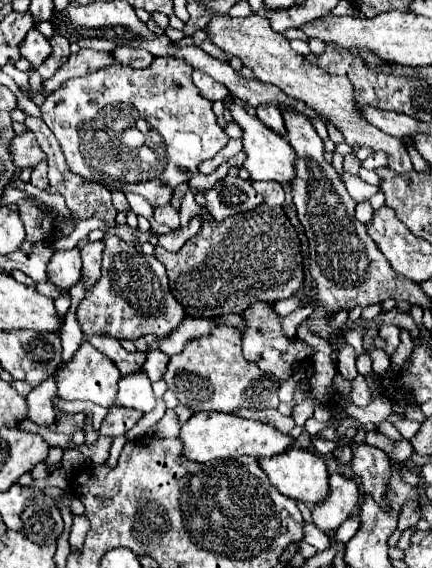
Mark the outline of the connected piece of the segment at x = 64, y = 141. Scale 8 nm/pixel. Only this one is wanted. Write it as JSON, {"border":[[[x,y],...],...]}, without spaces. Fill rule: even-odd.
{"border":[[[171,56],[155,58],[147,68],[141,68],[141,70],[135,70],[131,66],[111,64],[111,66],[105,66],[101,70],[93,72],[93,74],[87,74],[87,76],[81,76],[81,78],[73,78],[71,82],[65,82],[59,90],[55,90],[55,94],[49,94],[45,98],[45,102],[43,102],[43,106],[41,106],[43,120],[51,128],[51,132],[59,140],[59,144],[63,146],[63,154],[67,158],[67,164],[69,164],[71,172],[75,172],[75,174],[79,174],[79,176],[83,176],[87,180],[93,180],[93,182],[105,182],[105,184],[109,184],[109,186],[113,186],[117,190],[123,190],[123,192],[137,192],[151,206],[165,206],[165,204],[169,204],[173,188],[179,186],[181,182],[187,182],[191,176],[195,176],[197,174],[197,164],[203,162],[203,160],[207,160],[207,158],[213,158],[229,142],[229,136],[217,124],[217,118],[213,114],[213,108],[211,108],[213,102],[207,100],[207,98],[203,98],[199,94],[199,90],[193,86],[191,72],[193,72],[191,64],[187,64],[181,58],[171,58]]]}

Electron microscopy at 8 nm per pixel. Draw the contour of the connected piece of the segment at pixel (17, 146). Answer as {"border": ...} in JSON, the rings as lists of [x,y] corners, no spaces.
{"border":[[[29,130],[25,134],[15,134],[9,148],[11,148],[13,164],[17,168],[35,168],[45,158],[43,150],[37,144],[35,134]]]}

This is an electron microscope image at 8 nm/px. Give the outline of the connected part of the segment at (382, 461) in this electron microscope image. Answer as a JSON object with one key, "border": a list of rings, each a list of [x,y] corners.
{"border":[[[349,442],[351,446],[351,470],[361,478],[363,490],[375,494],[375,498],[383,498],[383,490],[387,488],[387,474],[389,474],[389,458],[377,446],[367,442]]]}

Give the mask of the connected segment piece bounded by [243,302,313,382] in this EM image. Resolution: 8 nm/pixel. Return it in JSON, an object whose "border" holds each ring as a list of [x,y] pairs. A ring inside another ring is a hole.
{"border":[[[255,302],[249,310],[245,310],[245,320],[249,324],[247,330],[243,330],[243,356],[251,362],[257,362],[261,370],[271,372],[277,376],[281,382],[285,382],[293,374],[293,366],[309,360],[313,356],[313,348],[305,344],[303,340],[287,340],[281,330],[281,320],[279,316],[271,310],[269,304]]]}

